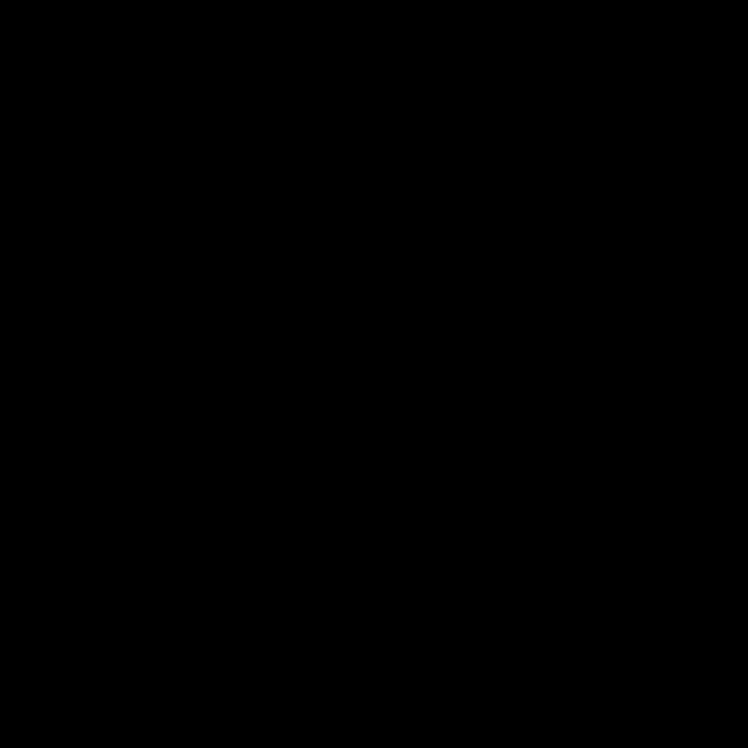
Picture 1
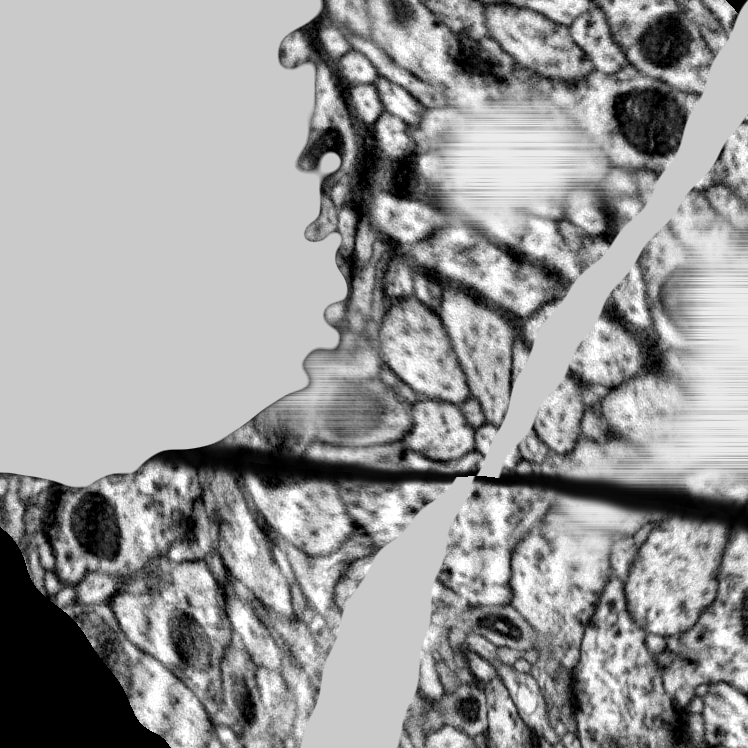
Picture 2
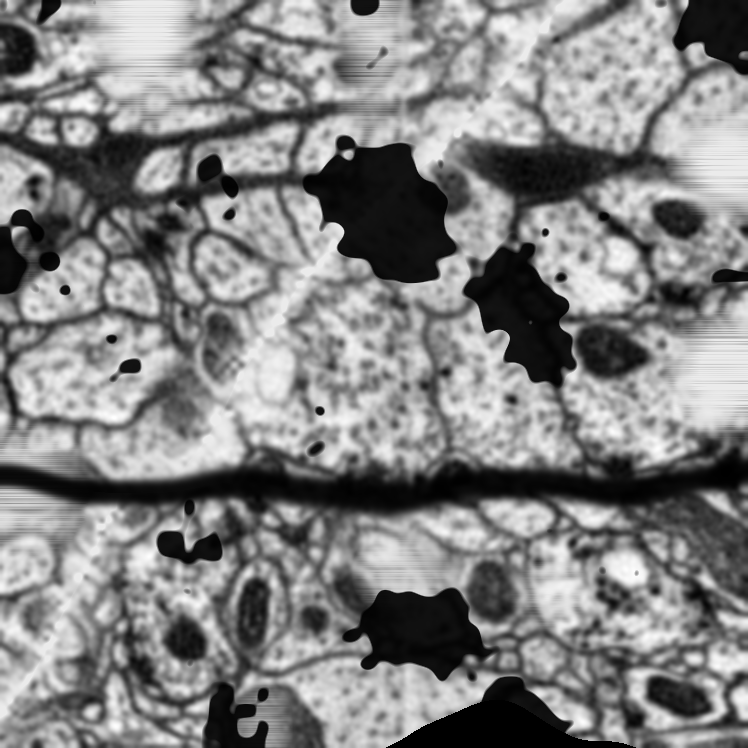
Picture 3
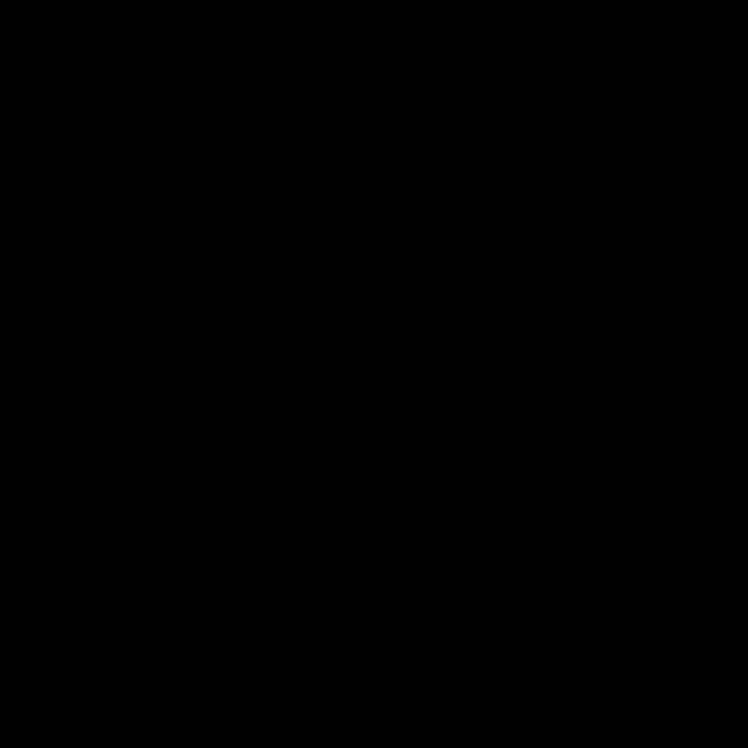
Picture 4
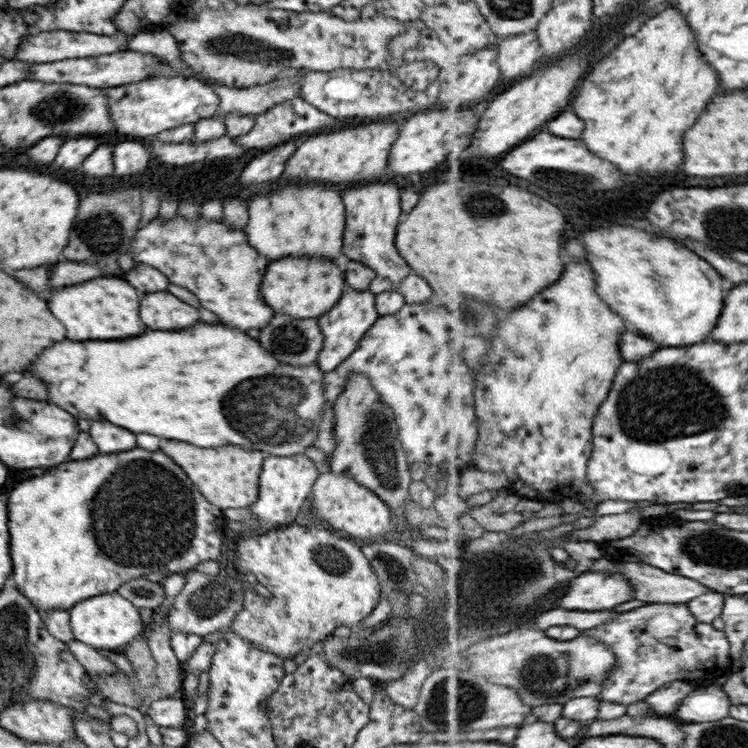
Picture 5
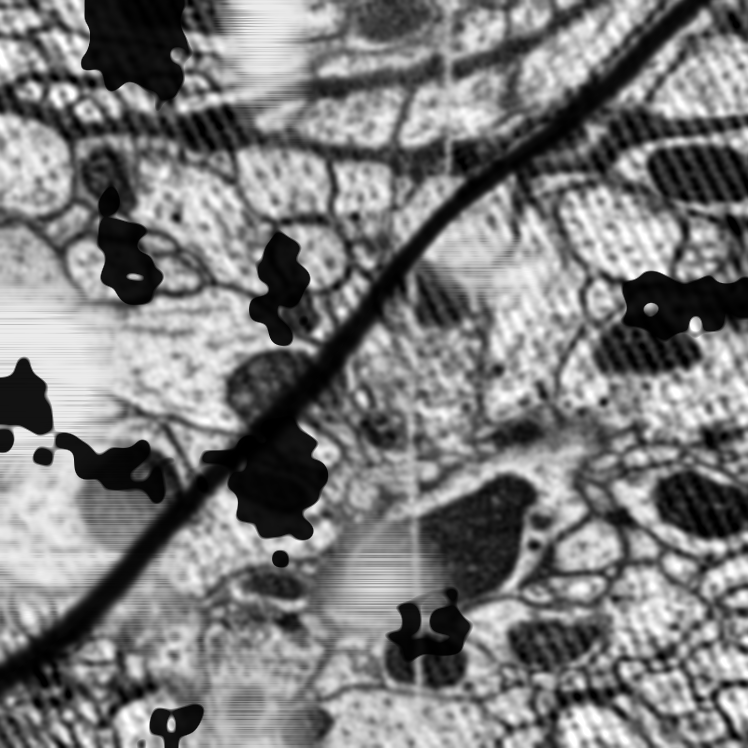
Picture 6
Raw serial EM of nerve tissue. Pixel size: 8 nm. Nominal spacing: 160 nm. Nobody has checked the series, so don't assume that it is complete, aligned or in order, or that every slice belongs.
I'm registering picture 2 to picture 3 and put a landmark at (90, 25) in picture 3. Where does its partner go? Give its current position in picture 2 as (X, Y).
(483, 66)

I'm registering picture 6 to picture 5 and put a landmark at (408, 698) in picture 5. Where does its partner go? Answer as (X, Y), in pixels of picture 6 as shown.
(367, 642)

